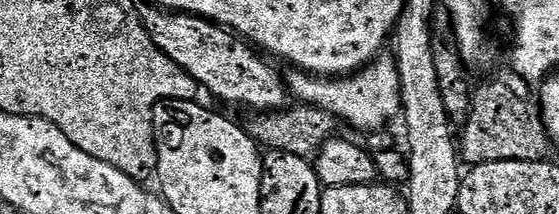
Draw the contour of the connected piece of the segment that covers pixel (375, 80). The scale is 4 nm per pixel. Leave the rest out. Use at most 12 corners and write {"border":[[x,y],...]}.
{"border":[[378,57],[344,77],[300,69],[294,100],[360,133],[398,118],[396,58]]}

